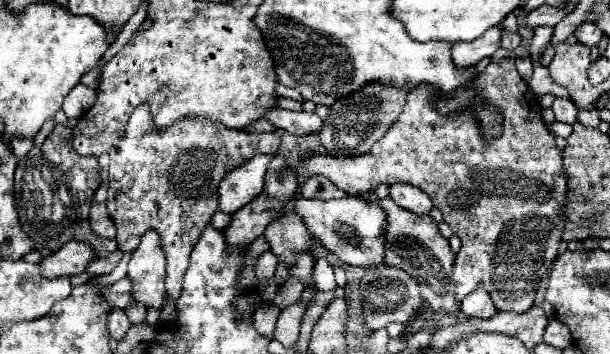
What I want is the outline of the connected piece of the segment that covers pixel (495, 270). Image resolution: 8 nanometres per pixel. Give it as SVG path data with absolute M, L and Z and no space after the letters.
M511 57L489 63L487 69L475 77L471 89L475 89L477 97L481 97L481 103L493 105L503 117L501 135L493 137L491 141L483 135L483 125L475 113L475 107L443 115L435 105L435 101L439 101L439 91L433 85L417 85L407 95L407 103L399 119L369 153L357 157L331 157L313 153L299 161L295 173L305 177L323 175L349 195L361 195L375 189L379 183L409 183L421 187L431 197L433 205L443 213L445 223L463 243L453 263L455 299L461 301L467 293L485 289L499 311L523 313L533 305L539 279L549 273L565 229L563 209L569 185L561 171L563 157L555 145L555 137L543 123L539 97L521 79Z

